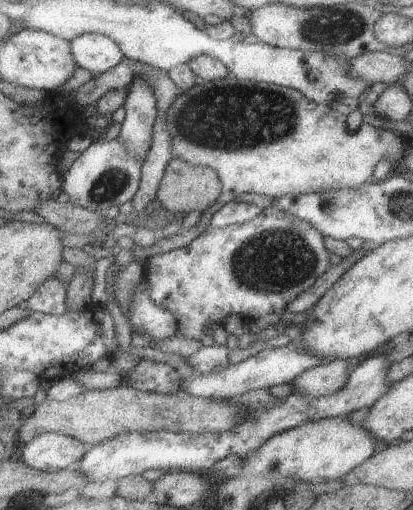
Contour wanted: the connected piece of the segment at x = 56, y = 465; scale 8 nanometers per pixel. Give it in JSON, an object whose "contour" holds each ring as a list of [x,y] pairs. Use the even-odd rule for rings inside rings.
{"contour":[[[56,432],[37,436],[19,448],[21,459],[42,471],[61,471],[77,466],[95,445]]]}

